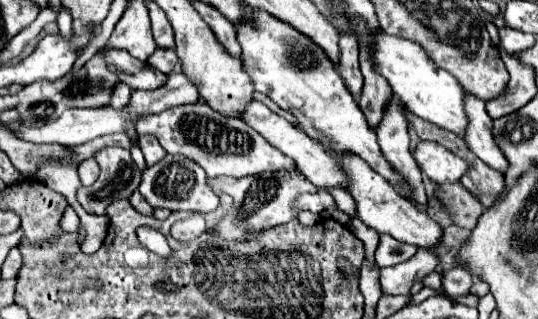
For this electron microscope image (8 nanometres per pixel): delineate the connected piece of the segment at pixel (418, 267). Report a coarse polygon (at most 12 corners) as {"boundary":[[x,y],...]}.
{"boundary":[[417,248],[401,264],[381,268],[387,294],[411,294],[411,286],[435,272],[437,250]]}

